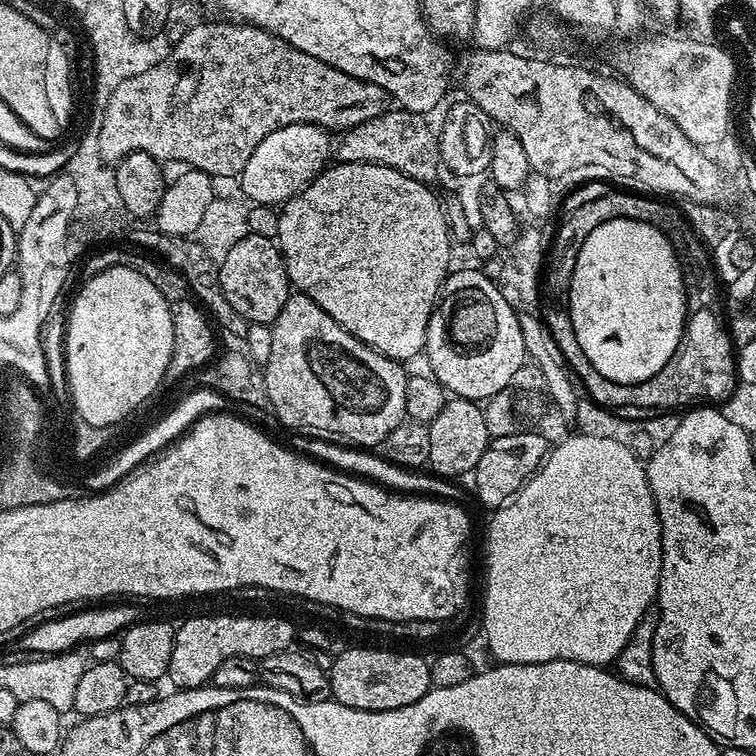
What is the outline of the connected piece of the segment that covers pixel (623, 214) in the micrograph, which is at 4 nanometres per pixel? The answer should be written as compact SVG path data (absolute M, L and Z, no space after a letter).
M590 180L581 185L577 192L569 191L564 197L558 216L560 225L555 225L550 251L546 256L546 268L556 268L556 264L560 264L560 272L569 272L571 275L574 274L574 262L578 262L578 250L582 250L582 242L586 242L586 238L590 238L590 233L602 226L602 222L626 218L652 224L652 212L648 212L648 208L661 208L665 204L663 199L637 194L602 180Z

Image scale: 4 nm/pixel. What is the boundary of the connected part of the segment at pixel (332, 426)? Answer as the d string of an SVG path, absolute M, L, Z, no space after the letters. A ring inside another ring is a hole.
M289 295L286 306L282 306L278 318L272 324L272 333L274 334L274 351L270 353L270 358L262 366L262 375L264 389L268 392L268 408L275 419L276 416L280 419L284 430L301 436L312 436L315 440L326 440L329 444L343 444L345 448L372 450L375 449L375 444L376 447L383 445L386 434L390 434L394 426L398 426L406 419L404 411L406 410L406 382L409 373L404 372L405 365L401 361L390 359L389 356L383 356L381 352L376 352L366 342L350 334L341 324L334 322L334 318L330 318L330 314L326 314L326 310L322 310L322 306L318 306L318 302L314 302L309 296Z

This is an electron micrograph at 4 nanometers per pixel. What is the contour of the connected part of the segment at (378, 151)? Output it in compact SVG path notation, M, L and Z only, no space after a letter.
M401 108L387 109L370 122L347 129L339 144L337 141L335 145L335 157L339 163L390 166L416 181L432 184L442 172L442 161L439 139L425 120L421 113Z

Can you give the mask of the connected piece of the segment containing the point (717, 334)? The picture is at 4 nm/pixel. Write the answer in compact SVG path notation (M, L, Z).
M563 307L552 308L549 312L547 309L542 317L554 342L558 344L558 350L565 356L566 365L578 381L579 387L584 387L589 398L604 408L680 410L697 402L724 402L737 388L736 357L729 336L729 325L725 317L720 317L712 308L696 308L687 313L684 336L676 347L676 353L672 355L670 362L666 362L666 366L662 366L662 370L658 370L658 374L646 378L641 384L619 384L598 374L598 370L590 366L590 358L586 358L582 346L578 346L578 334L574 334L572 320Z

